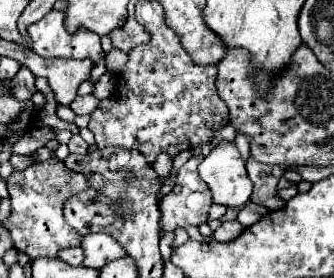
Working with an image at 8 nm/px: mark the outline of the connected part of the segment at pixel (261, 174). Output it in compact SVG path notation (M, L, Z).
M252 156L246 162L246 170L248 170L248 178L254 184L252 196L250 200L254 204L260 204L268 210L278 210L282 208L286 202L278 196L276 184L278 184L278 176L284 172L284 166L266 166L256 162Z

